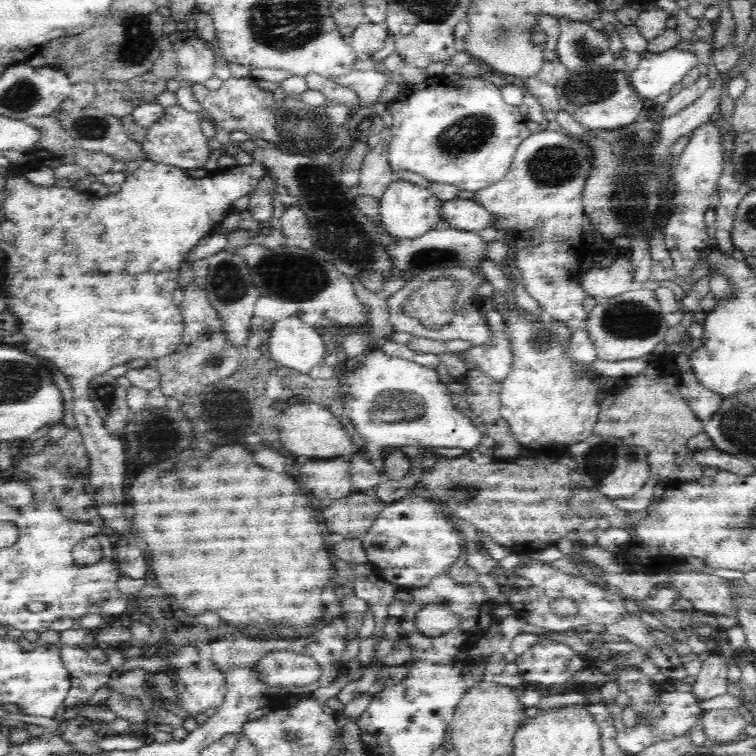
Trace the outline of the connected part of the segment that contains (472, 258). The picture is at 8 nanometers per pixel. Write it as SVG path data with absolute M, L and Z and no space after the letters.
M448 227L446 230L428 232L422 238L396 240L392 246L386 249L397 273L410 273L410 276L416 276L429 270L438 271L447 266L461 266L461 268L469 270L473 276L478 276L482 270L482 262L488 260L488 246L490 246L490 242L485 242L477 233L458 231Z

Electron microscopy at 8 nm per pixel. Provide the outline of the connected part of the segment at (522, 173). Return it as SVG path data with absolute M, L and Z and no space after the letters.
M540 130L530 133L518 146L512 164L502 180L488 188L475 191L472 200L478 202L486 211L496 217L496 229L510 229L517 252L516 266L522 273L521 283L528 294L550 316L574 332L586 328L587 312L582 307L582 300L587 296L581 285L581 260L589 248L583 242L583 223L586 217L582 202L583 190L590 176L591 150L580 137L570 136L562 130Z

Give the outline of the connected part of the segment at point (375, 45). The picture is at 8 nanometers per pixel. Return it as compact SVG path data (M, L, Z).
M364 22L353 30L349 38L350 45L358 58L372 58L382 48L388 31L385 22Z

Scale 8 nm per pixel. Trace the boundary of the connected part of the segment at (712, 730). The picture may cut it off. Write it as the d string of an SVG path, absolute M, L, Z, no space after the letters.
M730 708L710 710L699 722L704 725L706 738L716 743L716 750L740 741L748 724L736 709Z

